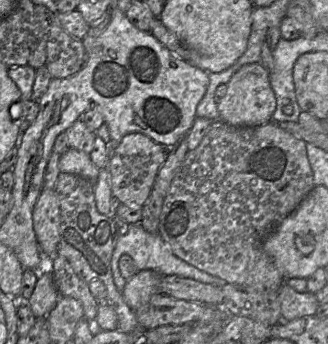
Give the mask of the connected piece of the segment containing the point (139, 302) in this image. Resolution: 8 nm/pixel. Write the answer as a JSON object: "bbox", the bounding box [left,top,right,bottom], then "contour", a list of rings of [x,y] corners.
{"bbox":[122,269,162,310],"contour":[[[149,269],[138,271],[126,281],[122,296],[127,305],[136,310],[147,304],[150,298],[159,292],[162,275]]]}

